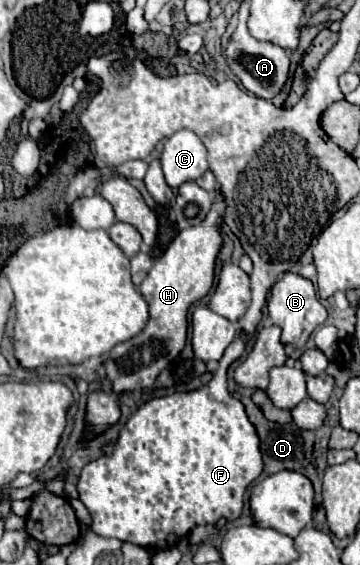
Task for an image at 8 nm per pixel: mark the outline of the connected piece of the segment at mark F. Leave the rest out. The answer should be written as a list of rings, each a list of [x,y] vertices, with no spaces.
[[[244,331],[224,351],[212,381],[190,393],[174,393],[152,399],[142,405],[120,431],[112,457],[100,457],[88,463],[78,481],[80,501],[92,515],[92,531],[102,537],[116,537],[140,547],[168,549],[180,537],[186,537],[196,525],[214,525],[218,519],[234,521],[242,513],[246,487],[262,473],[262,457],[254,425],[248,421],[244,405],[228,393],[226,371],[246,345]]]

